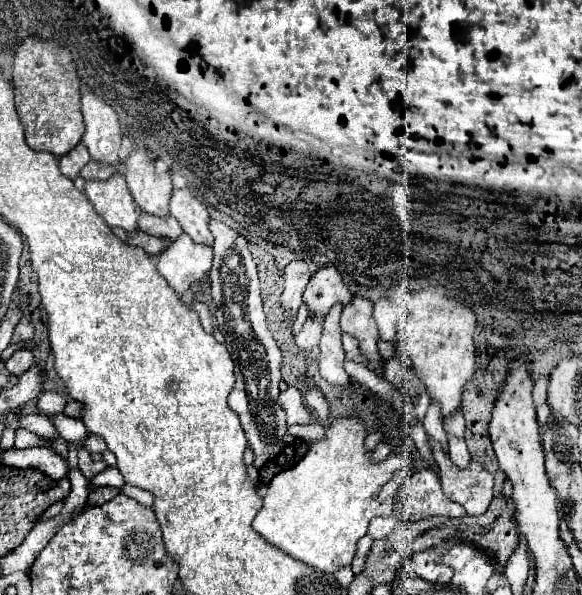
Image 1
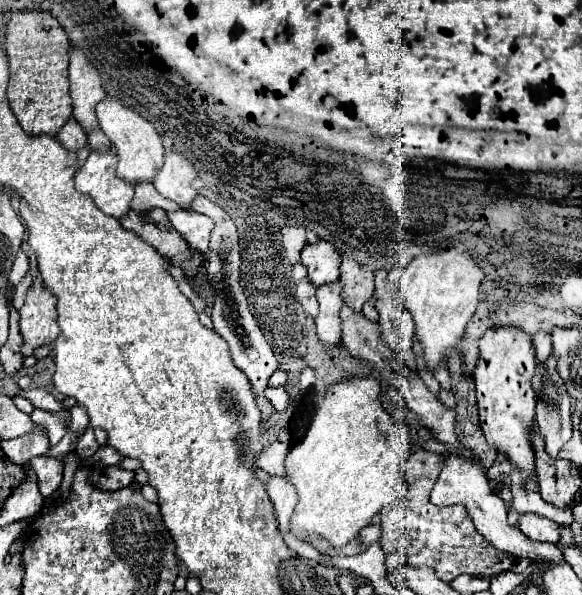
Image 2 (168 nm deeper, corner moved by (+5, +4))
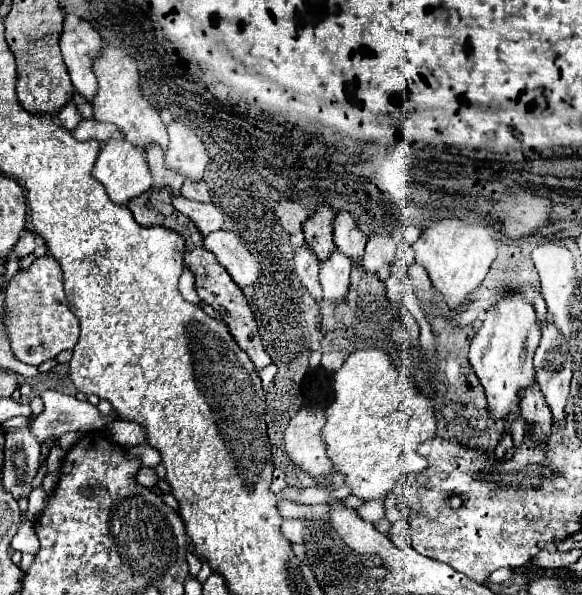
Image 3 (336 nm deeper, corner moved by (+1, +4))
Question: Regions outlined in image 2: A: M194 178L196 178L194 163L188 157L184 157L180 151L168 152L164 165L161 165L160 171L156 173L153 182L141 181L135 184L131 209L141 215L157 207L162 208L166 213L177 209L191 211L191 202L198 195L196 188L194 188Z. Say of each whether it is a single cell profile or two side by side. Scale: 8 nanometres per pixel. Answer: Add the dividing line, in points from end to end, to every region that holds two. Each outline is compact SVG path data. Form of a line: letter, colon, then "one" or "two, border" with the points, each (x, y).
A: two, border (153, 182), (155, 189), (161, 195), (173, 200), (179, 208)

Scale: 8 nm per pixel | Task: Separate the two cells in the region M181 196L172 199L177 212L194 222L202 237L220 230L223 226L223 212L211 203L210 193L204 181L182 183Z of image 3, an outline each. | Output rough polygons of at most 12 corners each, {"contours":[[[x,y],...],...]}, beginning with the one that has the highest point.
{"contours":[[[204,181],[182,183],[182,197],[211,203]],[[178,196],[177,212],[194,222],[202,237],[220,230],[223,212],[212,203]]]}

